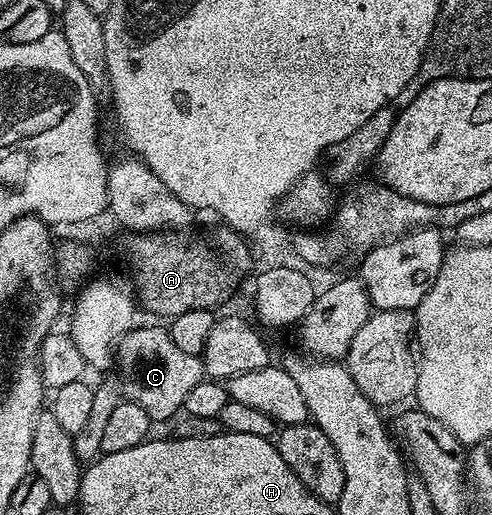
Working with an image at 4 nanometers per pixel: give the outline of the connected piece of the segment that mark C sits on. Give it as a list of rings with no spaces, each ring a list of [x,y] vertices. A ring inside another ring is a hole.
[[[145,325],[142,329],[141,326],[135,327],[123,335],[117,344],[115,365],[118,370],[121,368],[124,396],[139,403],[153,423],[165,421],[168,417],[176,418],[182,412],[191,387],[203,380],[202,358],[179,351],[179,347],[171,343],[168,328],[161,326],[160,329],[157,325]]]

